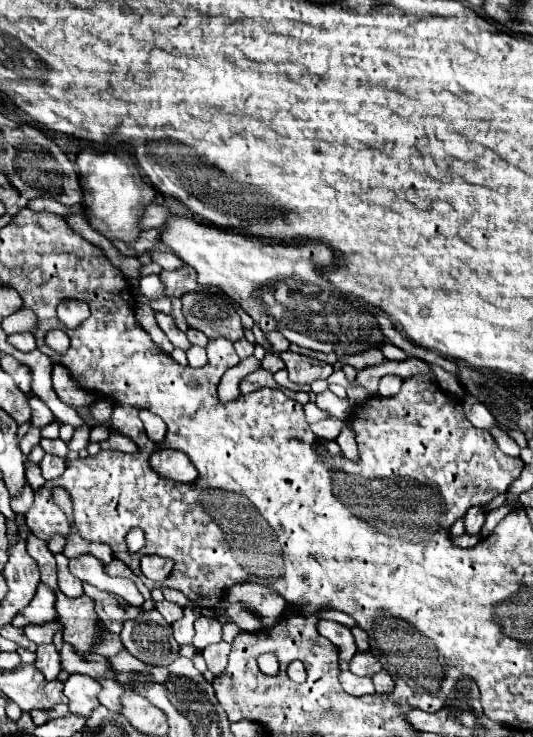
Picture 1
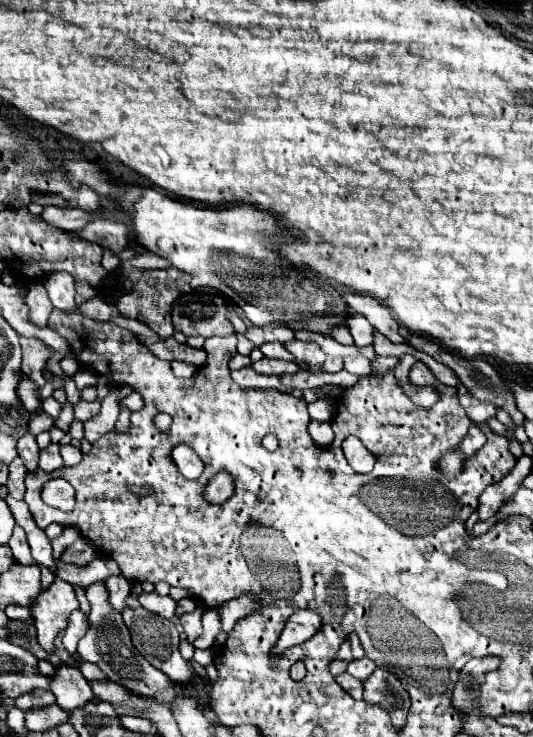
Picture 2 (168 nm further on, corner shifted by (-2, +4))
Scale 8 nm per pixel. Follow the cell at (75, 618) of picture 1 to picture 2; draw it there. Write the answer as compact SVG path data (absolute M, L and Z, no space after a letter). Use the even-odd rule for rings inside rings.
M55 578L55 582L47 590L43 590L39 596L33 598L33 602L29 606L31 618L39 630L39 644L47 652L53 652L53 638L61 630L65 630L67 618L75 608L79 608L75 590L69 582L65 582L61 578ZM47 624L51 628L45 628Z

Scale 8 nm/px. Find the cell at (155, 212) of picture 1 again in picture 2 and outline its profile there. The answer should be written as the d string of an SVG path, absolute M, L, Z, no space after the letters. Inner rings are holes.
M45 206L43 212L41 212L41 218L47 222L47 224L53 224L61 230L79 230L83 228L91 218L93 214L89 212L83 212L79 208L57 208L57 206Z

